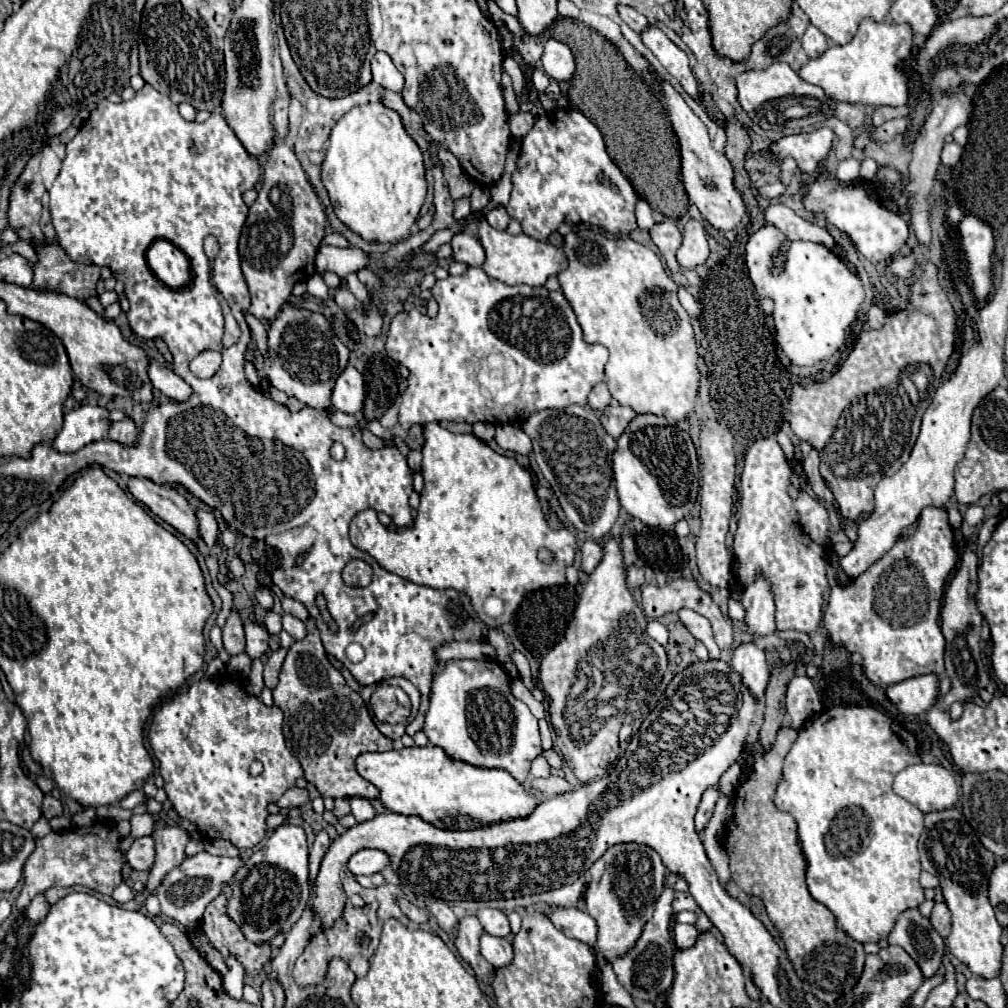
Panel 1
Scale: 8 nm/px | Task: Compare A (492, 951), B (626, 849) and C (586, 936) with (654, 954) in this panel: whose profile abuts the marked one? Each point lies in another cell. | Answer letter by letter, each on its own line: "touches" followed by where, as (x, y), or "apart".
A: apart
B: touches (646, 921)
C: apart

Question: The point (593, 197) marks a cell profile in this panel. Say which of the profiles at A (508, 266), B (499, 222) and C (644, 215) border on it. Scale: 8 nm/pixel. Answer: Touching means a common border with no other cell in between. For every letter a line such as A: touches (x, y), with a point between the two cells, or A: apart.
A: touches (533, 237)
B: touches (507, 212)
C: touches (635, 212)

